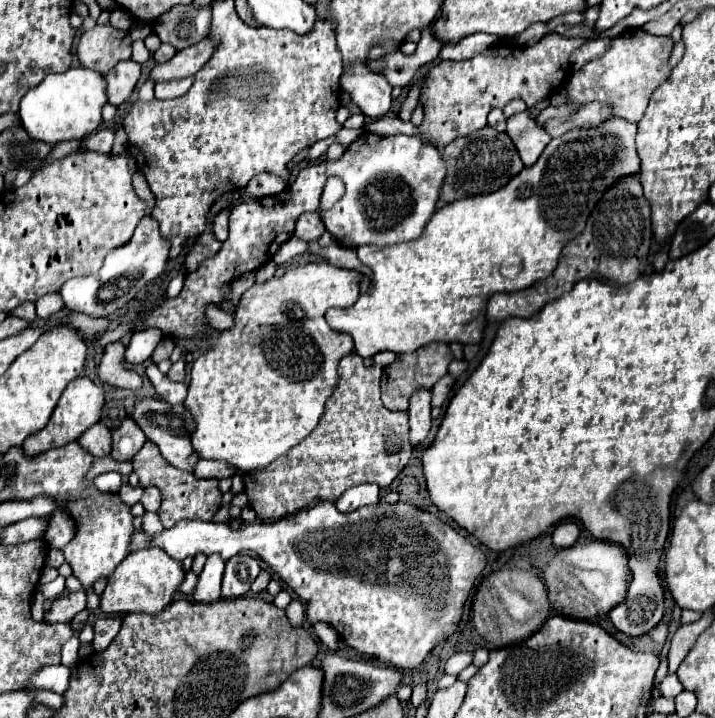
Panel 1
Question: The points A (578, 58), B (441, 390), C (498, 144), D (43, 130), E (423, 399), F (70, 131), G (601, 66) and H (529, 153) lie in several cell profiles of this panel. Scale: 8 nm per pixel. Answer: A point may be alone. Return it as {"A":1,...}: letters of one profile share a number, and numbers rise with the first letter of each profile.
{"A":1,"B":2,"C":3,"D":4,"E":5,"F":4,"G":6,"H":7}

